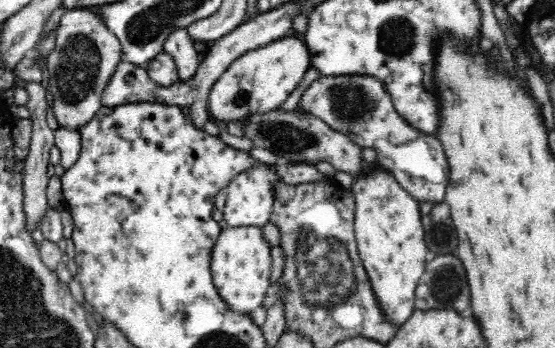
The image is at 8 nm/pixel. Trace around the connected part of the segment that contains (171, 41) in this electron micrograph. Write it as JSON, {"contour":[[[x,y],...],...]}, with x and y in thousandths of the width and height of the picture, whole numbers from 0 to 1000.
{"contour":[[[335,83],[308,92],[308,103],[297,115],[295,149],[312,164],[326,236],[348,230],[359,201],[359,155],[348,126],[350,118],[337,103]]]}

